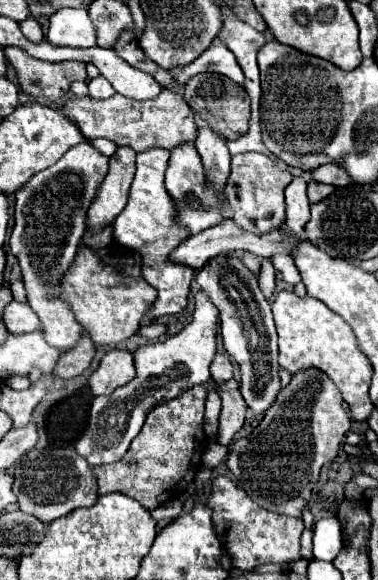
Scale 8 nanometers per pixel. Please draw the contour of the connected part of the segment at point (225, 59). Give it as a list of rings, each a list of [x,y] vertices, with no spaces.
[[[213,43],[201,57],[197,57],[193,63],[183,67],[175,81],[179,85],[185,85],[193,75],[207,73],[207,71],[225,75],[231,81],[243,85],[243,71],[241,71],[237,59],[231,55],[231,51],[227,47],[223,47],[223,43]]]

